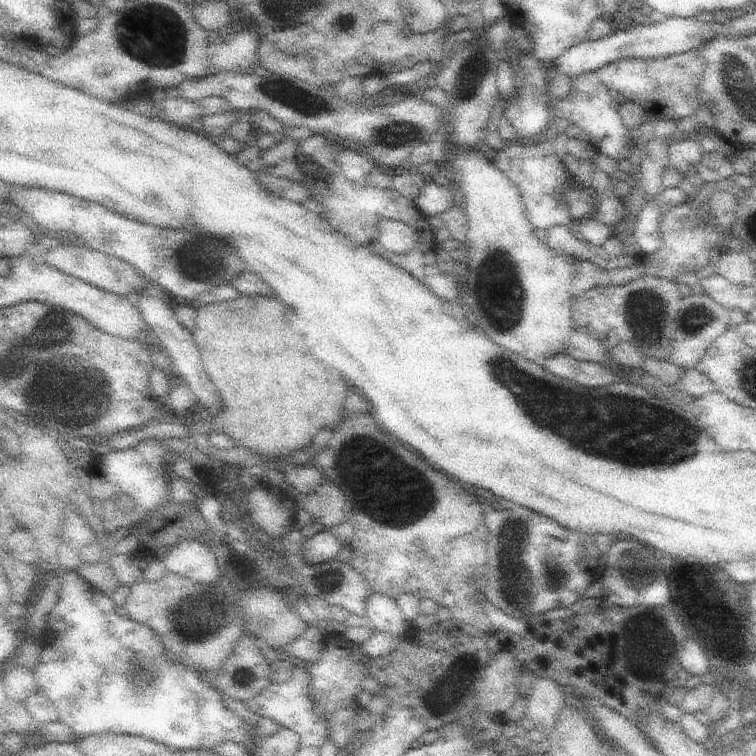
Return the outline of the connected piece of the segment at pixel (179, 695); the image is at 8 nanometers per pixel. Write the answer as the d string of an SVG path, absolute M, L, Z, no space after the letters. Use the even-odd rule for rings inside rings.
M64 572L62 574L62 580L60 580L60 600L58 604L52 608L50 616L48 616L48 628L44 632L44 638L42 638L42 658L40 658L40 664L36 668L37 678L37 690L38 693L46 695L58 708L58 714L60 714L59 721L62 724L68 726L73 730L76 738L86 738L90 734L104 734L108 732L114 733L128 733L140 734L140 736L146 736L146 738L152 738L156 742L164 742L168 746L175 748L212 748L214 744L218 744L220 740L222 742L234 742L245 746L249 751L255 753L258 746L254 746L254 738L256 738L256 730L244 722L244 720L238 720L239 716L234 714L226 704L223 704L222 692L218 692L216 688L212 688L208 684L208 680L202 680L202 676L198 672L192 672L190 668L184 668L180 664L172 664L170 660L166 660L164 656L164 648L160 644L160 636L156 636L156 632L152 632L152 628L144 626L144 624L136 624L134 620L130 620L130 617L125 614L118 614L114 601L104 594L98 588L88 584L78 572ZM128 682L134 682L136 684L136 692L128 692L126 690L126 684Z

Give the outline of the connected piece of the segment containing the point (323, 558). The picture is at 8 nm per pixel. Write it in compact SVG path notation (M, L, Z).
M319 526L319 531L304 543L306 564L324 564L338 558L343 545L334 530Z

